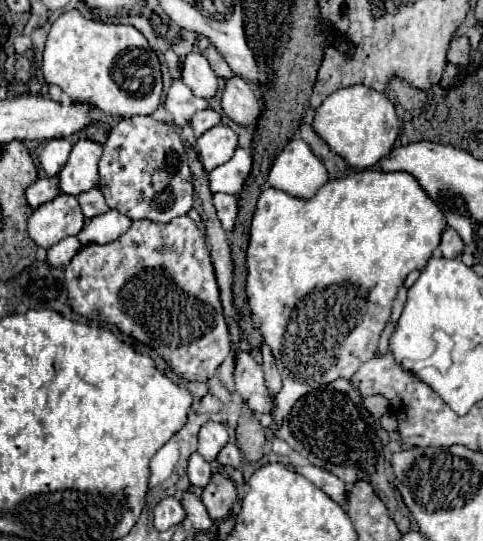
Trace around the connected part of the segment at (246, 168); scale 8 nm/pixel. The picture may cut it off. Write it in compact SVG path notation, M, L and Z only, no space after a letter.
M237 148L235 156L227 164L223 164L211 172L211 176L209 176L211 192L225 192L225 194L237 196L251 172L251 164L253 164L251 152Z

